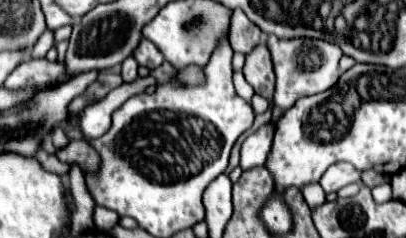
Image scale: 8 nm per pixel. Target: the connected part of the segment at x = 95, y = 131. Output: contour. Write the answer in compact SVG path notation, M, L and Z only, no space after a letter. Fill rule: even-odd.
M151 76L147 78L137 78L131 84L121 84L119 88L113 88L105 98L101 98L99 102L89 104L83 114L81 114L81 128L83 128L83 136L85 138L95 138L101 136L101 132L107 132L107 126L111 126L111 114L113 110L117 110L127 98L141 94L147 86L157 84Z

